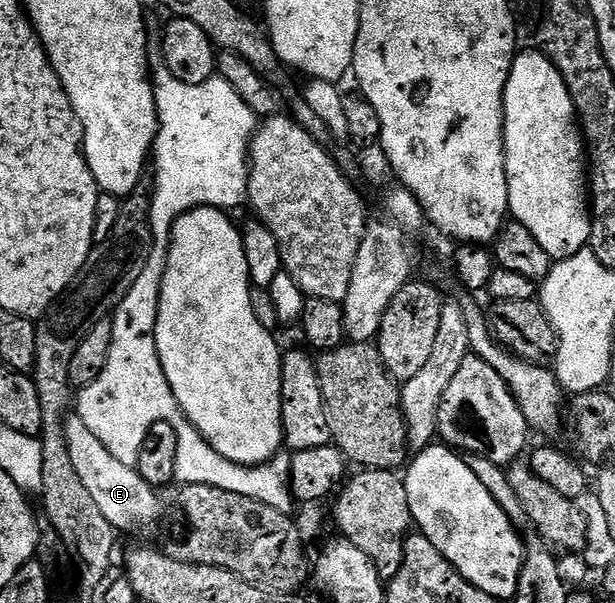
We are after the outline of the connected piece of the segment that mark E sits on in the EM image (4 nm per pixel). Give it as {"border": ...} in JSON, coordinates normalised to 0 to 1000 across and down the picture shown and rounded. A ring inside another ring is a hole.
{"border":[[[124,687],[114,688],[106,698],[106,720],[115,765],[133,801],[156,831],[163,847],[182,869],[189,881],[213,876],[239,876],[249,871],[265,849],[265,836],[254,811],[223,783],[221,776],[202,773],[148,713],[141,713],[141,700]]]}

